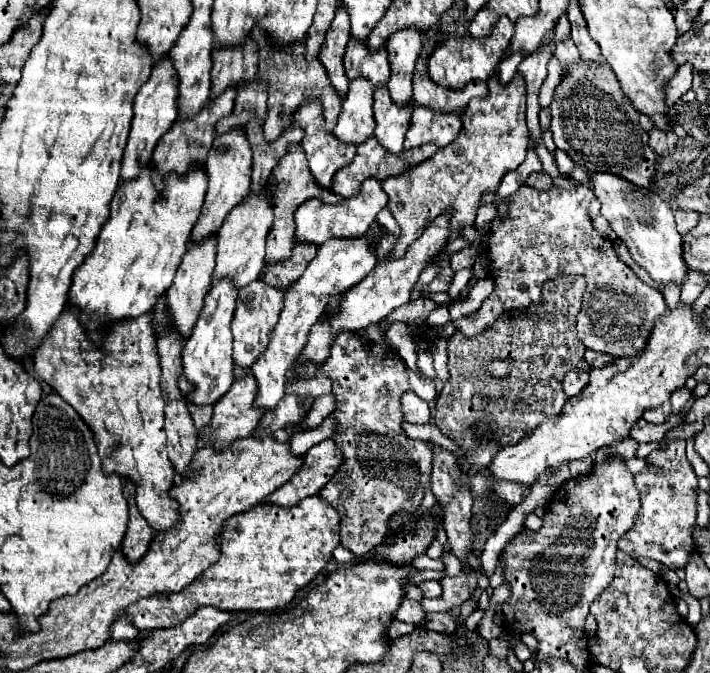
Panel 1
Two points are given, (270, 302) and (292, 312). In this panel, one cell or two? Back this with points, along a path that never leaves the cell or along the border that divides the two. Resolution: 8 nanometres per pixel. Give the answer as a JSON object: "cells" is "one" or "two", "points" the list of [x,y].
{"cells":"two","points":[[250,370],[252,364],[260,357],[260,354],[263,354],[264,350],[267,349],[271,331],[278,323],[278,318],[283,308],[285,291]]}

